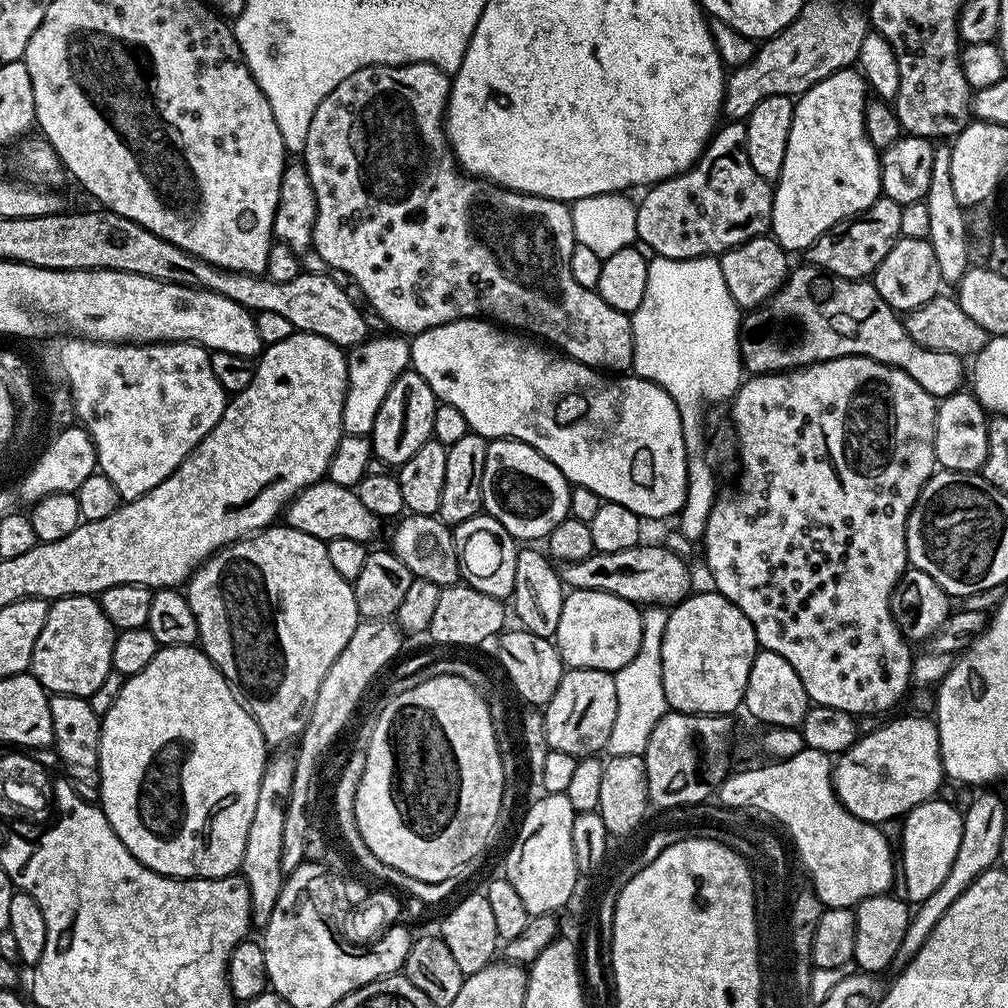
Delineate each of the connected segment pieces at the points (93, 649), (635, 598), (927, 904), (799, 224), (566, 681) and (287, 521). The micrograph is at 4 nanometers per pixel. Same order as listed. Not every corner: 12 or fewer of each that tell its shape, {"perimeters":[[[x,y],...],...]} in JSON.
{"perimeters":[[[95,595],[49,603],[31,675],[89,697],[117,629]],[[641,543],[559,569],[569,589],[637,606],[693,591],[685,557]],[[1004,804],[963,809],[954,866],[915,907],[892,960],[900,973],[958,897],[999,861]],[[855,67],[795,101],[771,235],[806,250],[880,199]],[[568,668],[542,711],[551,751],[607,749],[615,675]],[[322,479],[282,513],[285,525],[325,542],[367,545],[381,517],[353,489]]]}

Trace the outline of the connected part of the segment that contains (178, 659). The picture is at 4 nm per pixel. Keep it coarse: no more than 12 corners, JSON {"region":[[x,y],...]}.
{"region":[[204,651],[101,719],[98,804],[150,870],[239,869],[270,759]]}

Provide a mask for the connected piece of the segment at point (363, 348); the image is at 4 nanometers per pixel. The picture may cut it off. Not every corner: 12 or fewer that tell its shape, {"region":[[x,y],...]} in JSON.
{"region":[[403,335],[347,353],[344,431],[368,436],[390,386],[410,368]]}

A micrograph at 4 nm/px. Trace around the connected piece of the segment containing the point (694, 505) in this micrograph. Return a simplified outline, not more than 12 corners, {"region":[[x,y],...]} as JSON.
{"region":[[653,255],[631,371],[678,406],[703,541],[716,505],[704,411],[742,383],[741,309],[714,256]]}

